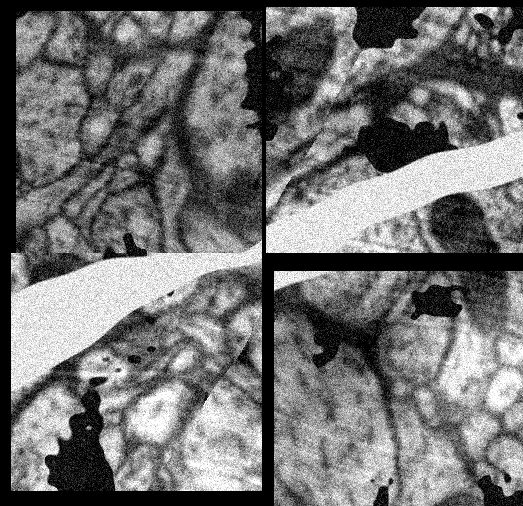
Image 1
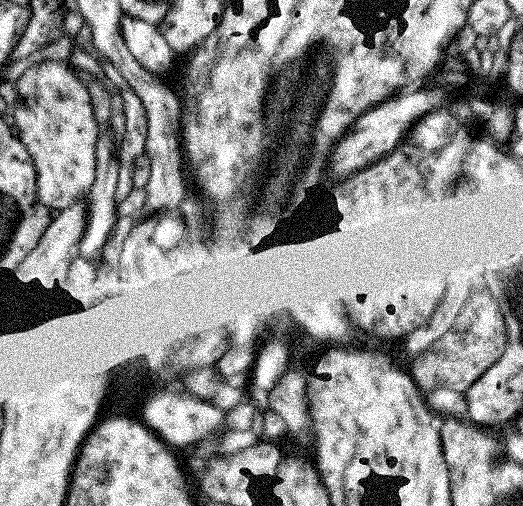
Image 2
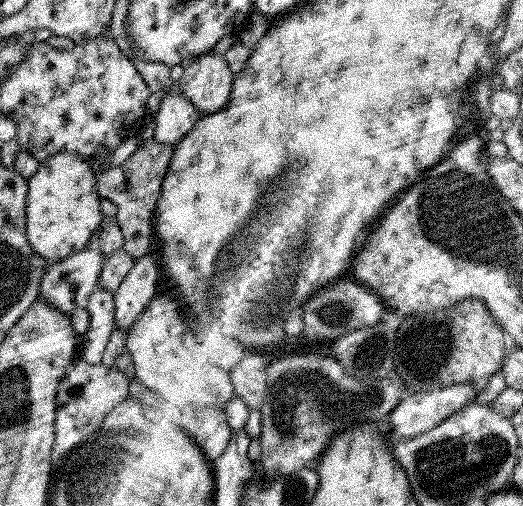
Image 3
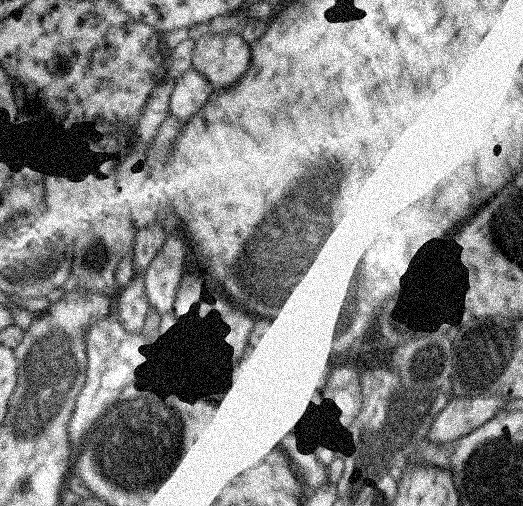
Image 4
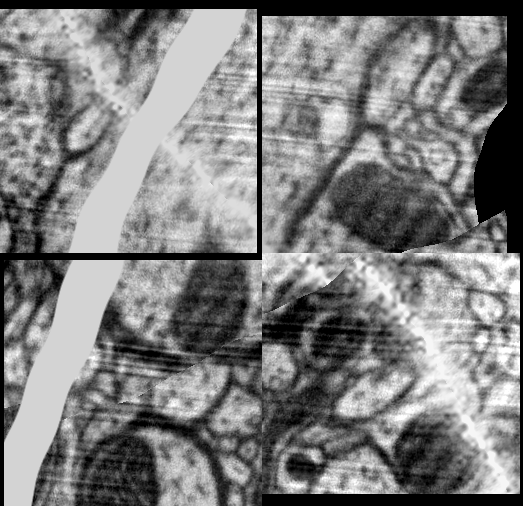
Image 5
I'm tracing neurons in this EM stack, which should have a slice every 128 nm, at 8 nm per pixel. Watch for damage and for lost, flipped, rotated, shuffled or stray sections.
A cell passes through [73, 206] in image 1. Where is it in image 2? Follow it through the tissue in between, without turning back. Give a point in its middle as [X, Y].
[136, 144]

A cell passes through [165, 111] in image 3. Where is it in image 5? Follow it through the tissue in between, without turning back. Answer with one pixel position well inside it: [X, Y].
[82, 134]

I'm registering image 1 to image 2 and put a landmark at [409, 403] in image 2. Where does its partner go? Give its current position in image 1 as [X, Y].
[363, 406]

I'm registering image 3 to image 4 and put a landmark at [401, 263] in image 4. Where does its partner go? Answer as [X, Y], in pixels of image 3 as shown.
[333, 261]

